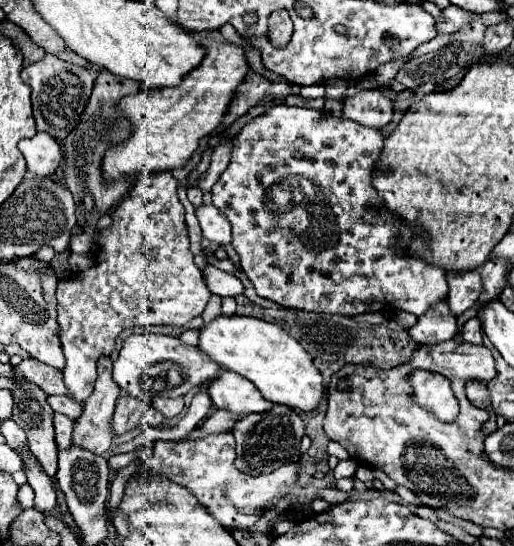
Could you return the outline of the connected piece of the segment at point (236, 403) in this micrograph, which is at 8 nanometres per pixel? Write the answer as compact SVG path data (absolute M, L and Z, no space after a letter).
M223 369L215 381L209 383L209 395L217 409L225 409L233 415L251 415L271 409L275 403L267 403L259 389L249 379Z

